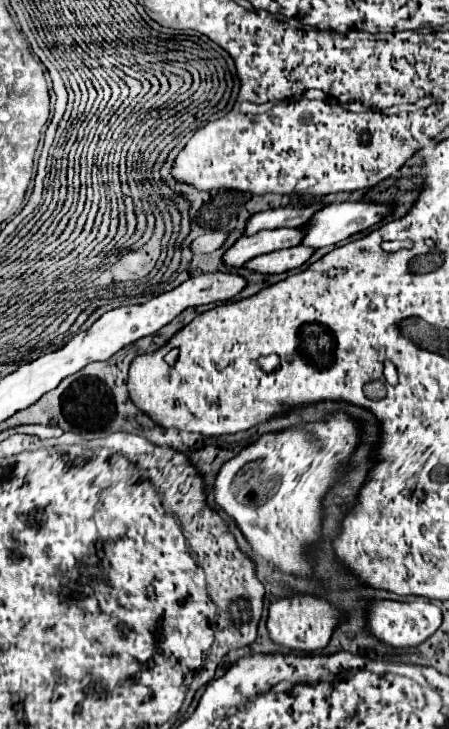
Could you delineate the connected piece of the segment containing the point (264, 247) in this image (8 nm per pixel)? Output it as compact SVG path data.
M298 226L298 228L262 230L252 236L242 236L232 248L228 248L228 252L224 254L224 262L228 266L242 266L260 254L302 244L304 234L306 234L304 226Z

